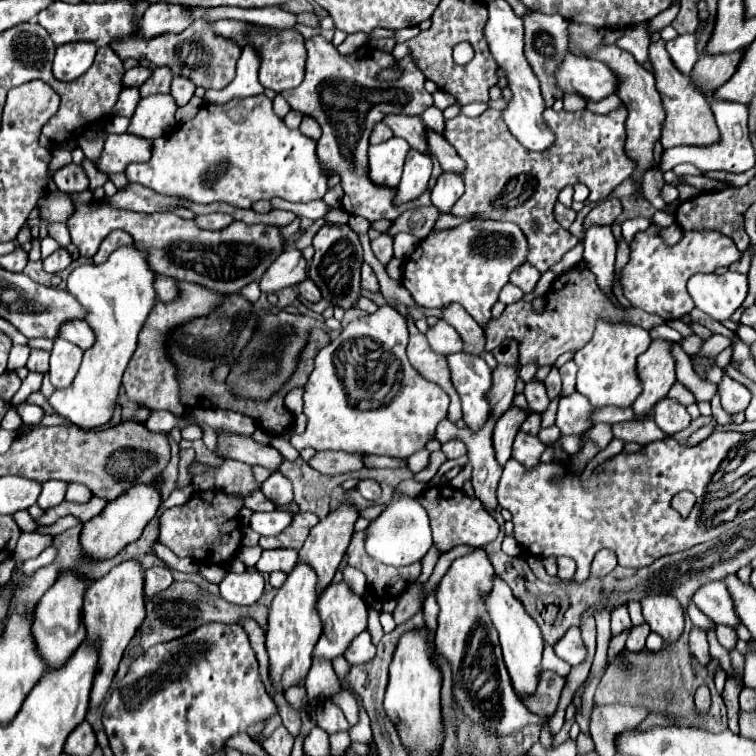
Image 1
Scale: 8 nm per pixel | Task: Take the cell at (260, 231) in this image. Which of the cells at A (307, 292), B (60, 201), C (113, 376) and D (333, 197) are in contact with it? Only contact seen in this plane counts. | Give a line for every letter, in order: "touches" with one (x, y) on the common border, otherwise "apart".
A: apart
B: touches (73, 214)
C: touches (147, 258)
D: apart

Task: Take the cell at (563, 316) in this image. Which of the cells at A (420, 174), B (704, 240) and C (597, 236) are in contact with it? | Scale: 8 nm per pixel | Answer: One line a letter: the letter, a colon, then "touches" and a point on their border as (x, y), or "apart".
A: apart
B: touches (649, 312)
C: touches (601, 286)

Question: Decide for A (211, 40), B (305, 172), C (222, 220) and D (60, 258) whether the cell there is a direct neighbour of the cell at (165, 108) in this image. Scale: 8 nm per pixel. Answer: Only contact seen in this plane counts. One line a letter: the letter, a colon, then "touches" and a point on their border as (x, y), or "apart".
A: apart
B: touches (165, 133)
C: apart
D: apart

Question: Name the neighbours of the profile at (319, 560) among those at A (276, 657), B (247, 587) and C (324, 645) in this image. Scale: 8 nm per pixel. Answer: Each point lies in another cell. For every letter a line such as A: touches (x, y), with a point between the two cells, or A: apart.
A: touches (315, 575)
B: apart
C: touches (323, 590)

